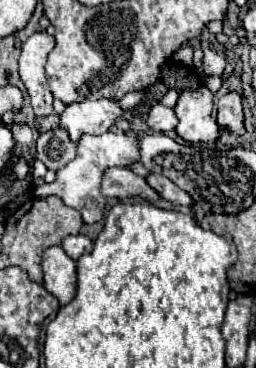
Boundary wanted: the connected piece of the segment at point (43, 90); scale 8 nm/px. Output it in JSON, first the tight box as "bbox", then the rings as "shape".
{"bbox":[20,31,54,117],"shape":[[[38,31],[28,41],[22,45],[22,55],[20,55],[20,79],[30,95],[32,109],[36,117],[46,117],[52,111],[52,91],[46,81],[44,65],[46,57],[54,47],[54,37],[48,35],[46,31]]]}

